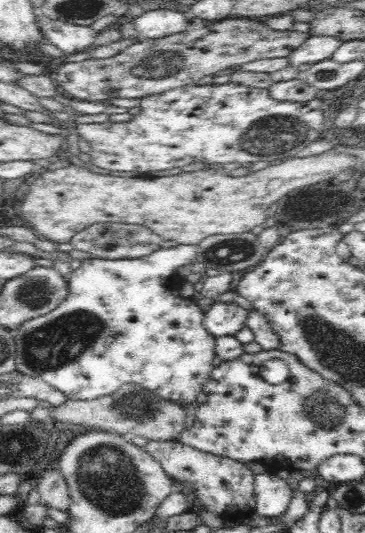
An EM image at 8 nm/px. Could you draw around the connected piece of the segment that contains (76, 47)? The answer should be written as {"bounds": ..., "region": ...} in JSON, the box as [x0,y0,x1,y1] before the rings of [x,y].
{"bounds":[38,18,97,55],"region":[[[38,18],[38,25],[44,38],[66,55],[86,51],[97,37],[90,26],[73,25],[48,18]]]}

